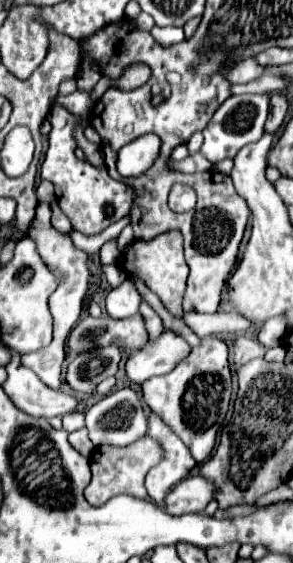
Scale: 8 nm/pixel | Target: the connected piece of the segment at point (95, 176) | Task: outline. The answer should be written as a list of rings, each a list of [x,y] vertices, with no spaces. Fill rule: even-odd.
[[[54,103],[50,107],[50,113],[46,119],[50,121],[52,131],[50,131],[48,151],[46,151],[44,163],[40,167],[40,171],[42,171],[40,175],[42,175],[42,179],[54,183],[58,205],[64,211],[64,215],[70,219],[72,231],[80,231],[84,235],[102,233],[108,225],[116,223],[118,219],[122,219],[124,215],[130,213],[136,191],[128,183],[112,179],[104,165],[94,167],[88,161],[76,159],[76,155],[74,155],[76,141],[72,137],[72,129],[76,123],[82,121],[82,117],[76,117],[66,107]]]

